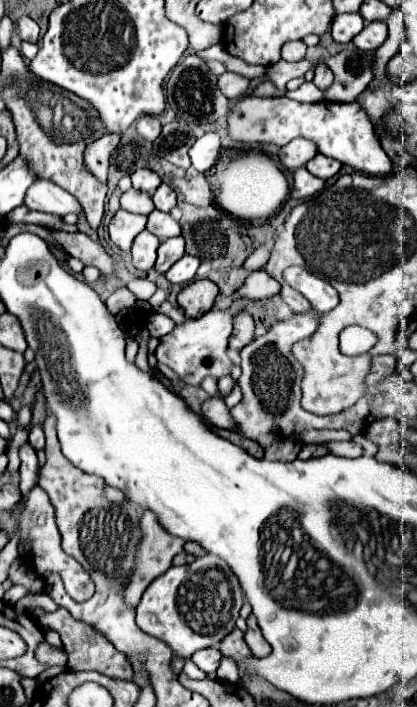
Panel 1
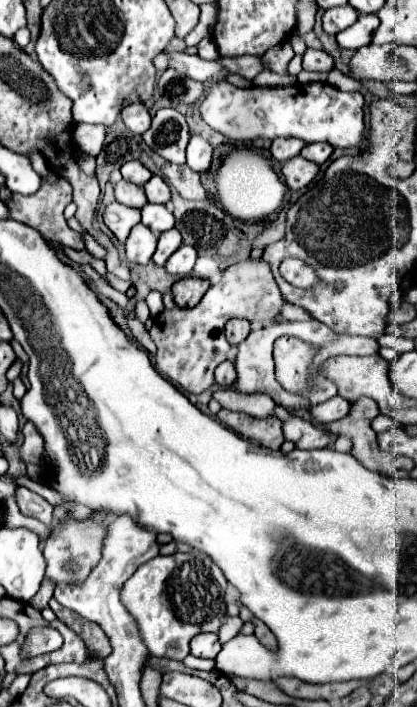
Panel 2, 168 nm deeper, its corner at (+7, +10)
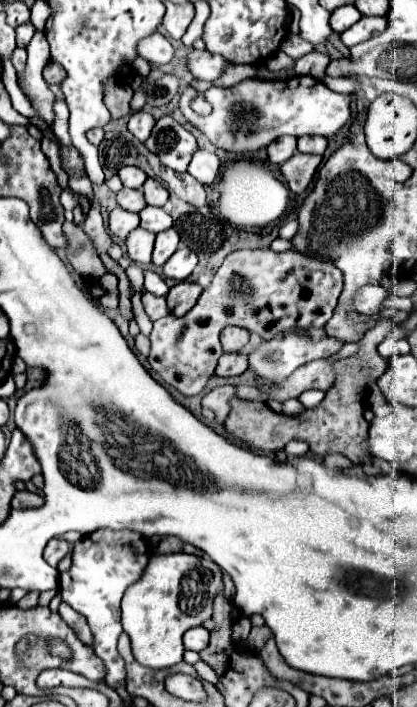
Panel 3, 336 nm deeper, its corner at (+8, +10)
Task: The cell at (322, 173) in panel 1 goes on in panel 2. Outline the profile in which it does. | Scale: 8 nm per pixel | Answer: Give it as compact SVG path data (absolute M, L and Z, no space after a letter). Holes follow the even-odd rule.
M310 143L302 149L300 153L302 157L306 157L308 161L314 161L314 163L324 163L330 155L332 155L332 145L330 143Z

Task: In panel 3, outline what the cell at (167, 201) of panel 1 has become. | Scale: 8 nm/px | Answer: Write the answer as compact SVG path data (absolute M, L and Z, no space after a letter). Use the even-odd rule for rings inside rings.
M147 179L143 185L143 193L145 193L147 205L153 205L153 207L163 207L169 199L169 191L157 179Z

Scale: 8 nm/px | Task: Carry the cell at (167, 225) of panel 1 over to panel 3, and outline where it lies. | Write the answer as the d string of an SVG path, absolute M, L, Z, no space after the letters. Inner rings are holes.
M145 207L139 213L139 217L141 217L141 227L151 233L161 233L161 231L173 227L171 215L161 207Z

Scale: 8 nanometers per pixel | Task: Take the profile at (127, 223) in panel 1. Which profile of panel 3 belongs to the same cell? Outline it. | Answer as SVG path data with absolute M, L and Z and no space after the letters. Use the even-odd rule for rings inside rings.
M115 207L111 213L109 213L109 229L113 235L117 235L121 241L127 239L127 235L139 227L139 215L137 213L129 213L121 207Z

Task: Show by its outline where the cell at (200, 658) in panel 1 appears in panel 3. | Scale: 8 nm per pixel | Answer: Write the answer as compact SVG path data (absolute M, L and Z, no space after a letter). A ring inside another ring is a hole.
M193 627L193 629L189 629L189 633L183 635L185 649L199 653L209 645L209 637L211 637L211 633L205 627Z

